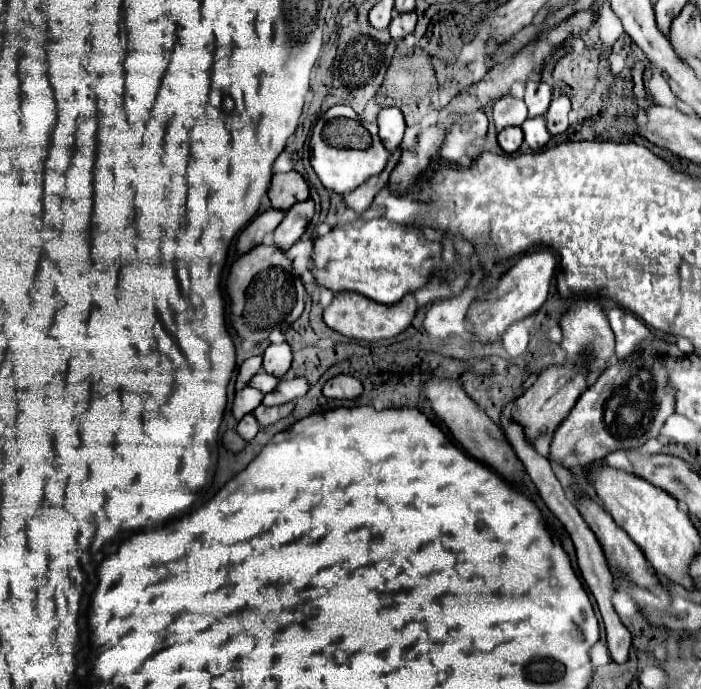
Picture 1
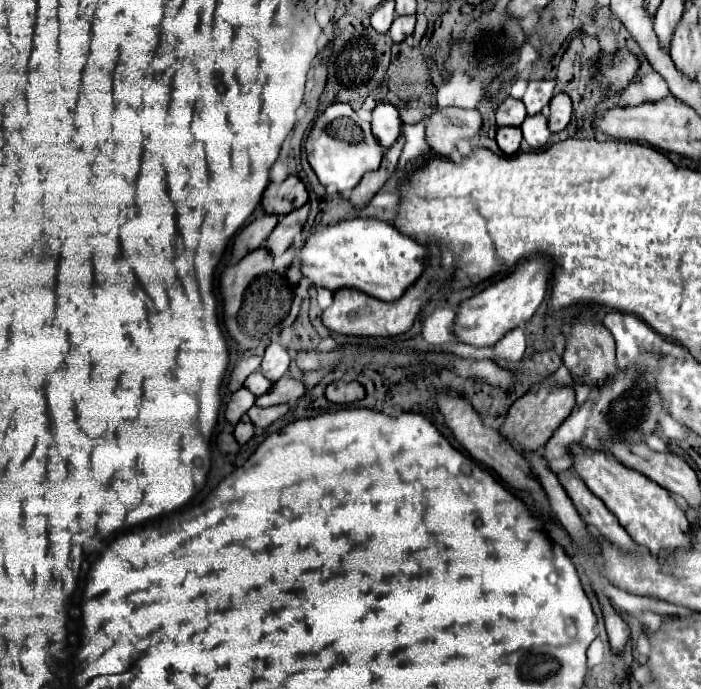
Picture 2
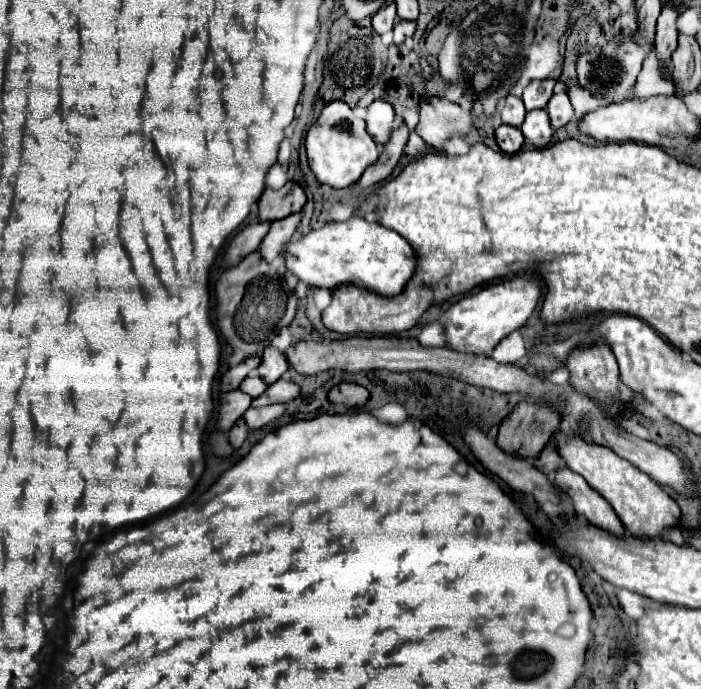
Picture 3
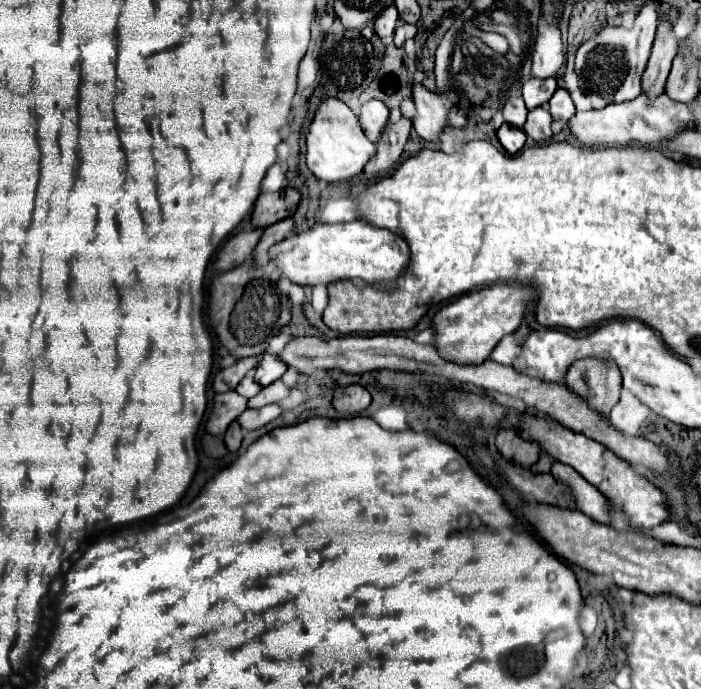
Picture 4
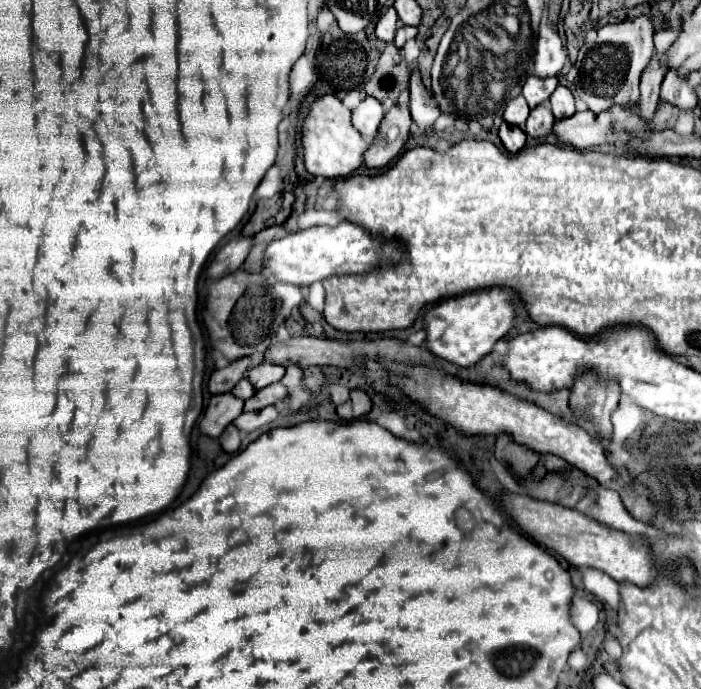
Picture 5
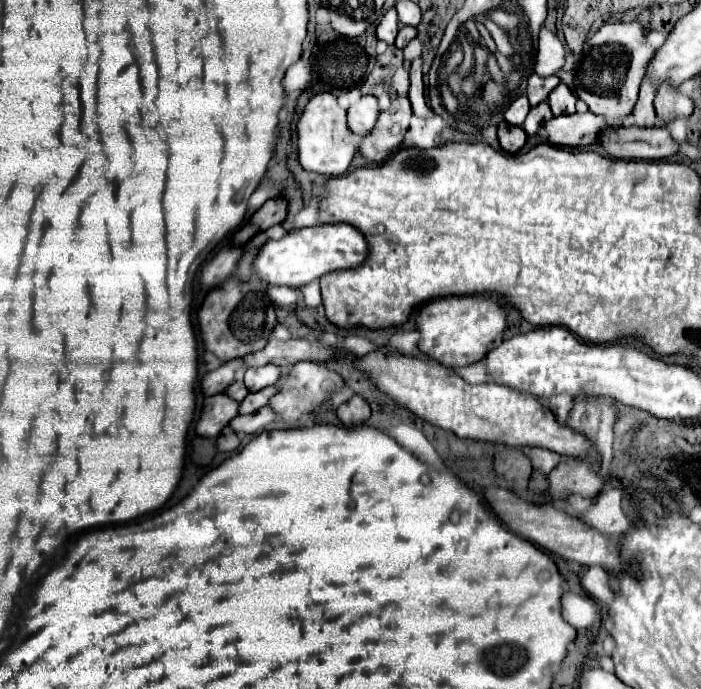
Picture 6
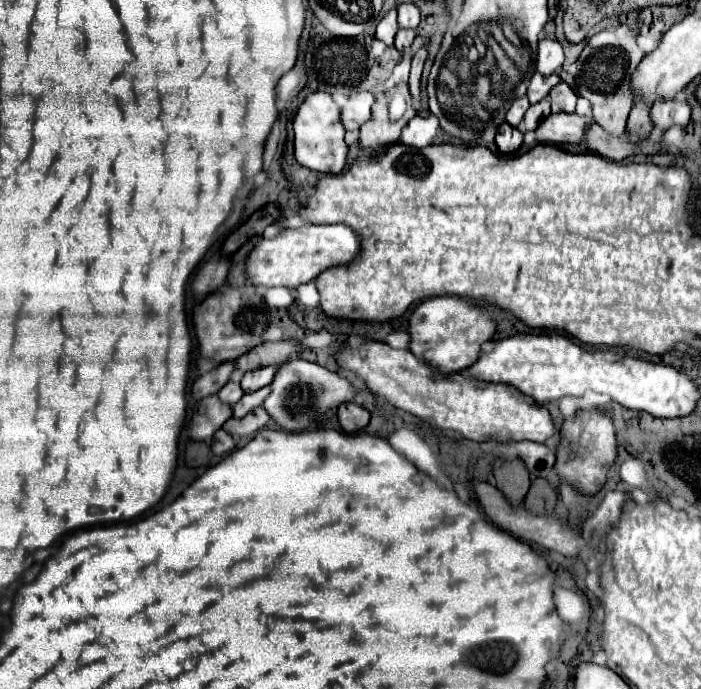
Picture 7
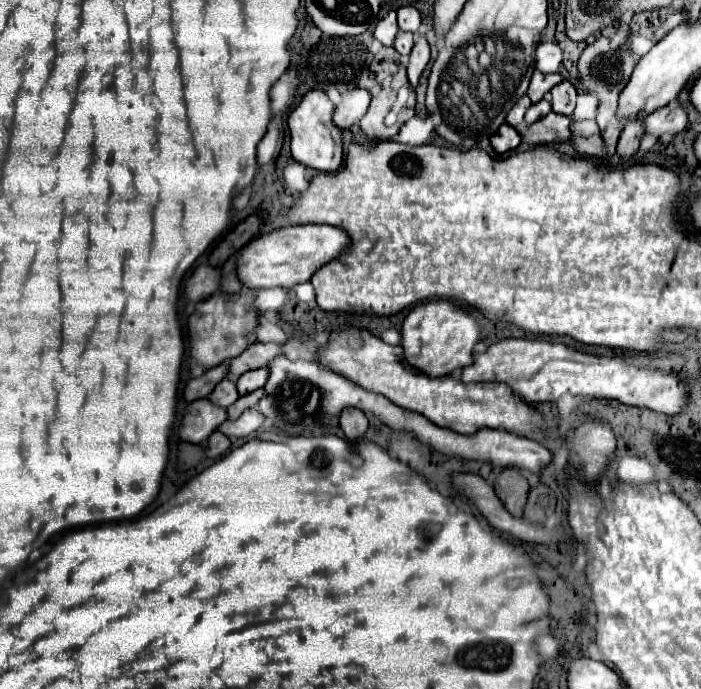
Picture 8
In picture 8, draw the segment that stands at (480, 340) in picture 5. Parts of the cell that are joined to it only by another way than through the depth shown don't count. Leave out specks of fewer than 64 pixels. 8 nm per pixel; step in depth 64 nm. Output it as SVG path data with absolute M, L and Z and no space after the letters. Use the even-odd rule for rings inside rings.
M428 300L418 304L402 324L402 348L414 368L428 372L428 376L446 376L462 370L474 360L474 346L482 338L478 320L448 300Z

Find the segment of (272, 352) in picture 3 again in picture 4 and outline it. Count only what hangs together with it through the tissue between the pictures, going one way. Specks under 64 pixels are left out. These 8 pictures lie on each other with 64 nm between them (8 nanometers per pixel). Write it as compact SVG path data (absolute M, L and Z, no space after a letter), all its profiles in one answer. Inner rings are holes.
M264 354L264 358L262 358L262 362L258 364L258 368L256 368L256 382L260 382L262 386L268 386L268 384L272 384L274 380L278 380L278 378L282 378L282 374L286 372L286 364L278 358L278 356L274 356L274 354Z

